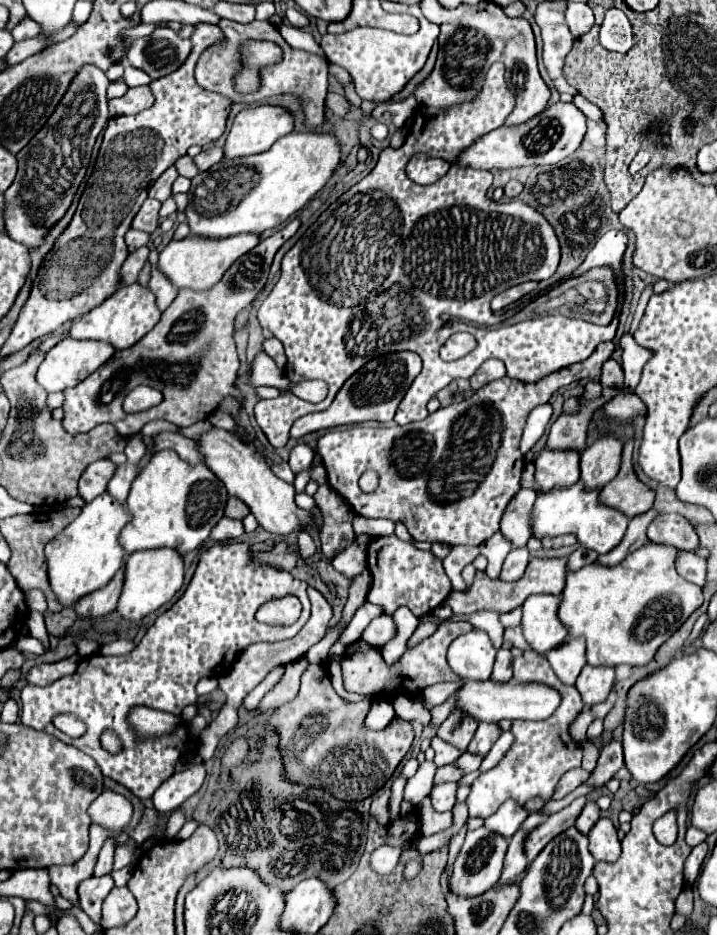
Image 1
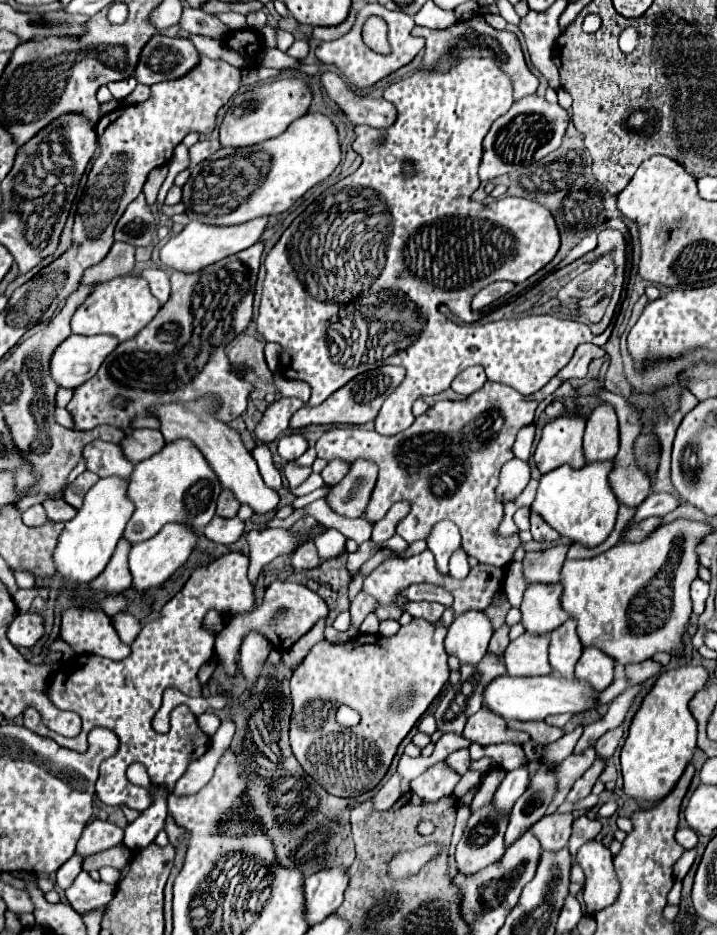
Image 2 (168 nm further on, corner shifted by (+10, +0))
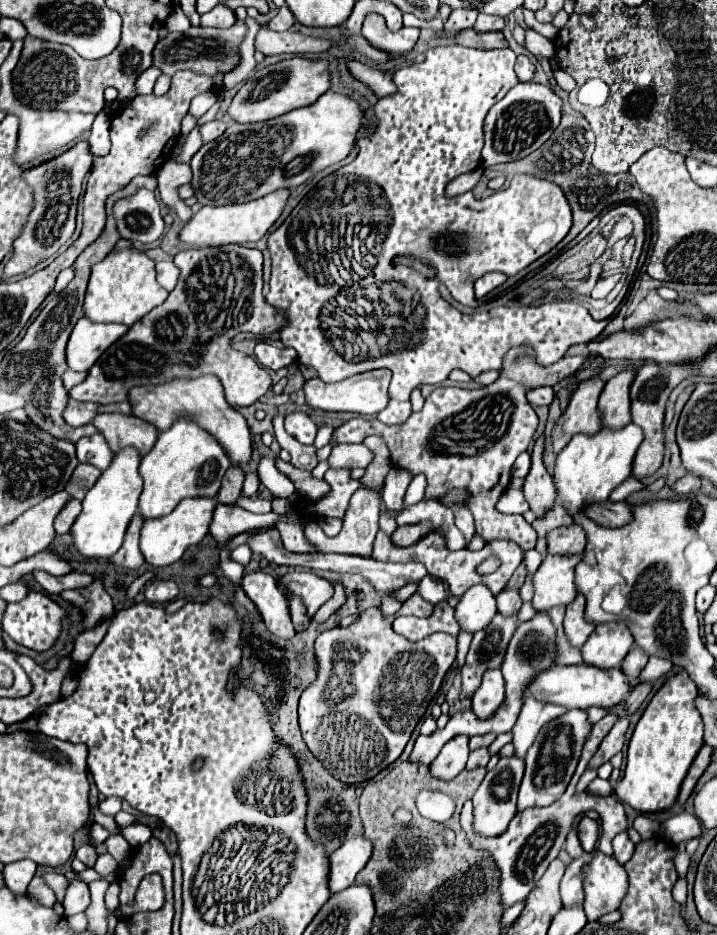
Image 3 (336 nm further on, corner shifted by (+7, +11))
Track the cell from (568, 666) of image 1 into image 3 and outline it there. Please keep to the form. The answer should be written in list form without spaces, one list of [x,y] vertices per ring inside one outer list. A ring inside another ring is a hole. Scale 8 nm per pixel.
[[[577,594],[577,598],[567,606],[567,612],[565,612],[565,632],[567,632],[567,638],[573,646],[583,646],[585,640],[591,636],[591,632],[595,630],[595,624],[587,622],[583,618],[583,610],[585,610],[585,596],[583,594]]]

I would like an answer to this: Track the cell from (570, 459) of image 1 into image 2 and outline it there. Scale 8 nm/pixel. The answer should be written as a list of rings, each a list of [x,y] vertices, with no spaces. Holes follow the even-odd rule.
[[[568,415],[550,421],[542,429],[542,437],[534,451],[534,463],[542,475],[558,469],[560,465],[570,465],[572,469],[584,467],[584,425],[586,419],[582,415]]]

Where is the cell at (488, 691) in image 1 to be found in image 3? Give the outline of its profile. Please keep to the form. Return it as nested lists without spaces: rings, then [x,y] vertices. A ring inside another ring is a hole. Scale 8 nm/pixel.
[[[577,664],[577,666],[553,666],[551,670],[541,672],[531,682],[527,694],[535,696],[539,700],[545,700],[545,702],[561,704],[565,708],[587,710],[591,706],[601,706],[601,708],[617,706],[621,700],[625,700],[629,690],[631,690],[631,682],[623,674],[621,668],[601,670],[601,668],[595,668],[591,664]]]

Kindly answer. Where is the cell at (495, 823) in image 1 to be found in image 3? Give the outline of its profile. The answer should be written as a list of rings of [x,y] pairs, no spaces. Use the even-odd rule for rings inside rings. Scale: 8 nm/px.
[[[527,696],[519,720],[513,728],[513,744],[515,744],[515,756],[523,758],[527,754],[527,748],[535,742],[535,736],[539,734],[541,726],[547,724],[549,720],[553,720],[555,716],[565,714],[567,708],[557,706],[557,704],[547,704],[541,700],[531,700],[531,696]]]

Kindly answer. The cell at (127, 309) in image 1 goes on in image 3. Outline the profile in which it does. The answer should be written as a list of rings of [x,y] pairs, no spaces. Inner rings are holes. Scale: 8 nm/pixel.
[[[137,248],[109,252],[91,268],[91,278],[85,296],[85,316],[93,322],[119,322],[133,326],[147,312],[167,300],[169,292],[155,280],[155,262]]]

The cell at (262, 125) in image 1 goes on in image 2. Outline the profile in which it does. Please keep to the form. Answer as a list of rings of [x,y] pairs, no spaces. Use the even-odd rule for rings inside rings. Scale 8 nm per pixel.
[[[280,79],[262,87],[254,87],[252,91],[240,93],[230,101],[228,113],[220,123],[220,143],[222,147],[252,147],[266,139],[274,139],[288,129],[288,125],[302,117],[312,101],[312,93],[302,79]]]

